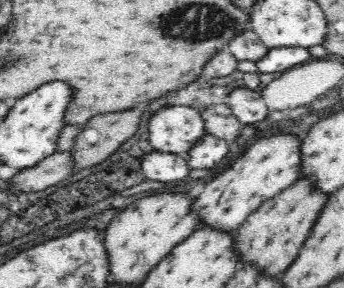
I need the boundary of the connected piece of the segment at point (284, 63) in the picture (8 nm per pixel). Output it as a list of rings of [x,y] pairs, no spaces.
[[[272,48],[268,50],[268,54],[257,60],[256,67],[259,73],[284,73],[290,68],[310,62],[307,61],[310,57],[312,56],[306,48]]]

